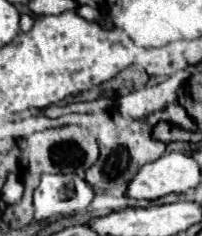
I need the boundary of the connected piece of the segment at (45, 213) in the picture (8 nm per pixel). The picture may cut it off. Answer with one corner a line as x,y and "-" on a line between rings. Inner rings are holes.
42,175
40,185
34,191
34,217
46,219
56,213
74,213
70,199
74,187
64,183
64,175

